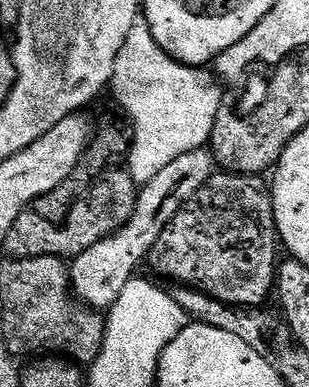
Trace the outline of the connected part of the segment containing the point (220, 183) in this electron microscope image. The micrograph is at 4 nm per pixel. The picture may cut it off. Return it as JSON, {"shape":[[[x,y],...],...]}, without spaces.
{"shape":[[[216,172],[161,231],[149,265],[176,286],[196,289],[226,305],[263,307],[277,289],[281,242],[271,186],[259,175]]]}

